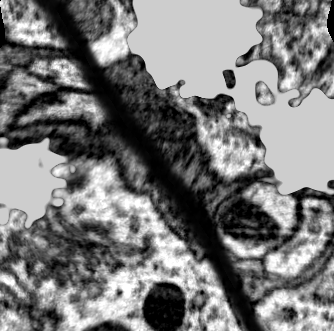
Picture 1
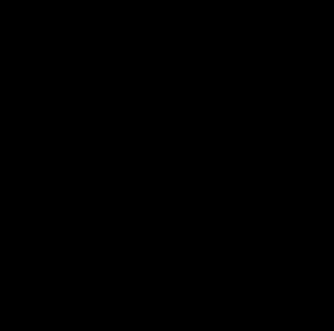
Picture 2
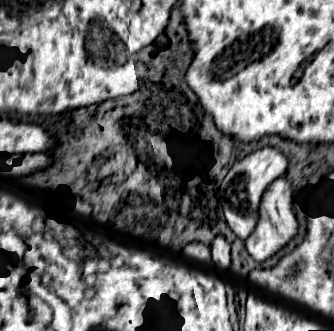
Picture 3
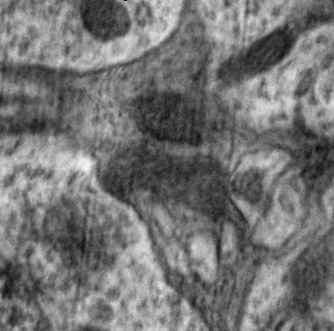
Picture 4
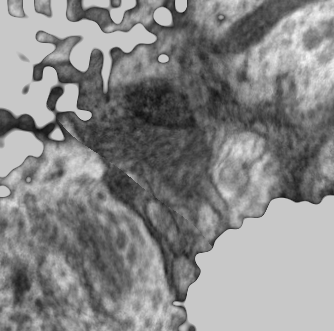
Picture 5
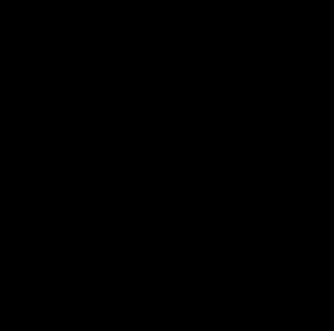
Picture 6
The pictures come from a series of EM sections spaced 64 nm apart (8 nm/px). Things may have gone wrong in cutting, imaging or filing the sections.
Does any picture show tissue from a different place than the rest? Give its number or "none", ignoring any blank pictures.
none

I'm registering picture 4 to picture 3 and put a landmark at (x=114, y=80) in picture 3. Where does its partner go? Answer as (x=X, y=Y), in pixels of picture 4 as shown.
(x=112, y=48)

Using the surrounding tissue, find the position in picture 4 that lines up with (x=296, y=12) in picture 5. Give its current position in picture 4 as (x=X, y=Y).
(x=312, y=32)

